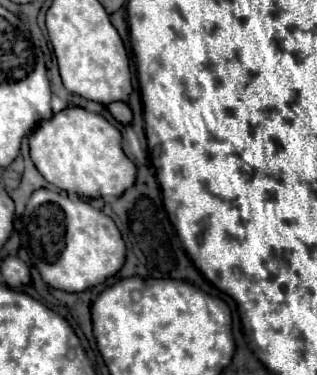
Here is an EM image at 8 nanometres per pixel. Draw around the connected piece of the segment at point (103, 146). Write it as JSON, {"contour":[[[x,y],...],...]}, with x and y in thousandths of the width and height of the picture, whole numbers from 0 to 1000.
{"contour":[[[208,285],[202,296],[164,307],[151,323],[132,323],[120,344],[95,360],[95,419],[114,451],[132,461],[132,472],[151,488],[177,493],[183,504],[202,504],[221,520],[290,525],[290,531],[322,525],[322,520],[379,525],[379,515],[416,499],[429,477],[429,440],[385,403],[379,349],[347,323],[334,323],[322,307],[284,301],[259,285]]]}

